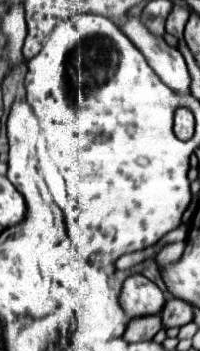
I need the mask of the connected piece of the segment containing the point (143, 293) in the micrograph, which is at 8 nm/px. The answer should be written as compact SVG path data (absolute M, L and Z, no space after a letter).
M134 274L124 282L120 304L130 318L136 318L136 316L158 314L164 308L166 298L164 292L154 282L150 282L140 274Z

